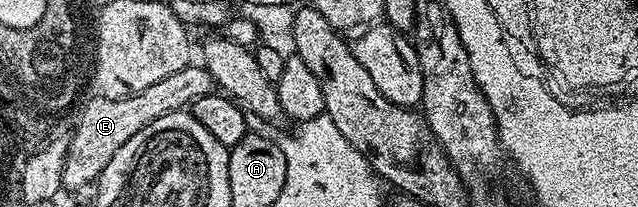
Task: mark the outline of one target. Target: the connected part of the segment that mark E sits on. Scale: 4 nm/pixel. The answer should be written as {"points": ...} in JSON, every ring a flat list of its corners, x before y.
{"points":[[189,65,178,69,178,73,170,73,170,77,162,77,155,85,142,89,142,93,134,93,124,97,122,101,94,102,84,114,80,124,72,152,68,158,68,168,63,169,63,190,80,191,83,187,91,188,99,180,100,175,110,165,110,157,138,133,138,129,146,129,150,121,158,121,158,117,166,117,172,111,185,110,195,99,201,99,217,90,214,77,210,77,203,65]]}

